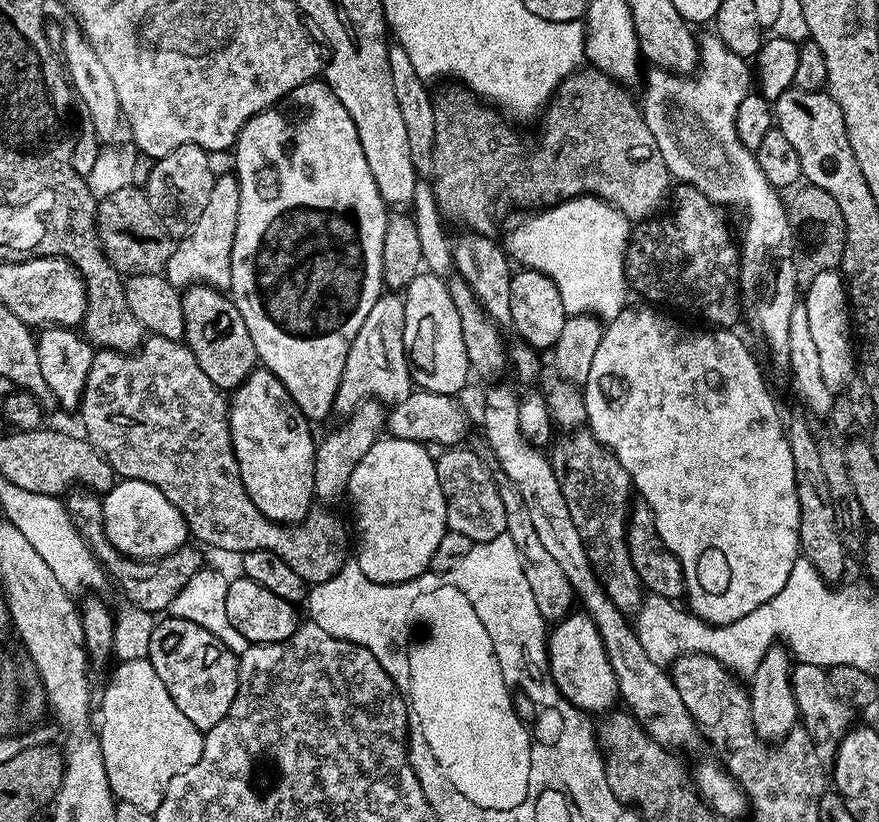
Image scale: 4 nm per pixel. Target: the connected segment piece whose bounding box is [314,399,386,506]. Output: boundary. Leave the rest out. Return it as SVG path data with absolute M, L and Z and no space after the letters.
M364 400L347 417L348 420L341 428L336 428L323 441L316 445L316 461L314 462L314 490L315 497L324 506L332 506L335 500L344 500L348 491L350 474L354 474L354 466L362 462L366 450L374 446L376 440L381 439L386 428L386 408L380 401Z

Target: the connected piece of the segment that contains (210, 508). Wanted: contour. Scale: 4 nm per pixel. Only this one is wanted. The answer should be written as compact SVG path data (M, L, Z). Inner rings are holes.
M149 335L135 352L100 350L93 355L78 415L84 423L83 435L108 459L117 477L150 482L150 486L162 490L182 514L189 533L201 540L201 545L209 544L212 548L235 554L270 550L310 586L334 578L334 574L338 574L338 570L350 560L349 529L347 532L343 522L324 506L313 507L308 517L298 524L279 524L266 518L266 514L250 502L250 494L246 494L246 486L242 486L228 414L222 410L225 404L225 393L206 378L202 366L198 366L198 358L194 358L187 344Z

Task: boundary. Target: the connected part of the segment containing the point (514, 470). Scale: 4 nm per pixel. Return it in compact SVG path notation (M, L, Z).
M496 384L484 393L484 436L488 439L488 448L496 455L500 462L503 477L514 482L518 486L518 492L526 501L526 510L530 510L530 519L534 521L534 531L538 533L538 538L542 546L546 546L546 551L558 561L558 566L562 569L562 574L570 582L575 599L579 607L587 612L589 618L598 626L598 634L602 638L602 646L606 646L606 658L610 658L610 666L614 670L614 678L618 682L618 696L623 707L632 713L633 718L644 728L645 734L654 738L661 746L669 750L681 750L680 748L692 748L698 741L698 729L690 710L686 710L686 702L682 702L682 694L678 686L674 686L671 675L661 665L650 662L650 654L646 654L646 649L642 642L638 642L638 634L635 627L630 623L629 617L620 612L611 598L607 596L604 584L596 576L590 560L586 554L586 546L582 538L578 538L578 526L574 526L574 518L570 518L570 510L566 510L566 498L562 498L562 486L558 486L558 478L552 469L552 461L535 444L522 434L522 429L518 424L518 412L521 397L508 384Z

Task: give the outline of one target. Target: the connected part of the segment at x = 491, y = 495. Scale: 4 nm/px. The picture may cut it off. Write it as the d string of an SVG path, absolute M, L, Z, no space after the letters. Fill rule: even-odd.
M464 446L449 447L436 462L438 484L446 498L446 518L449 531L466 535L473 543L485 544L506 534L506 510L492 476L481 458Z

